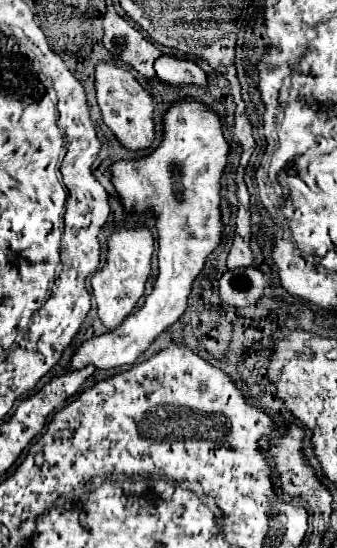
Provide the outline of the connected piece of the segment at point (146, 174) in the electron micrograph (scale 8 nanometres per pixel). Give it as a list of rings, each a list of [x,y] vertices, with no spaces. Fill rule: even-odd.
[[[185,100],[171,106],[165,114],[165,140],[157,150],[141,160],[115,162],[111,166],[113,184],[125,210],[137,214],[153,210],[157,218],[159,274],[153,292],[147,296],[141,310],[125,318],[119,328],[83,342],[75,350],[67,372],[81,370],[85,366],[111,370],[133,364],[139,354],[143,354],[149,344],[185,312],[191,284],[201,272],[207,254],[211,254],[221,240],[223,224],[219,214],[219,182],[227,164],[227,154],[229,144],[223,138],[217,114],[199,102]],[[175,170],[181,178],[181,192],[175,190]]]

